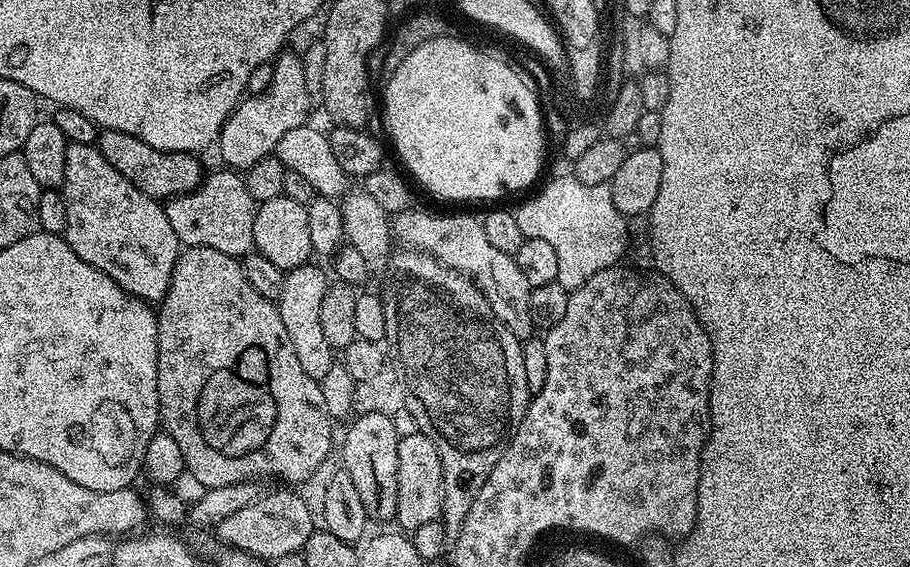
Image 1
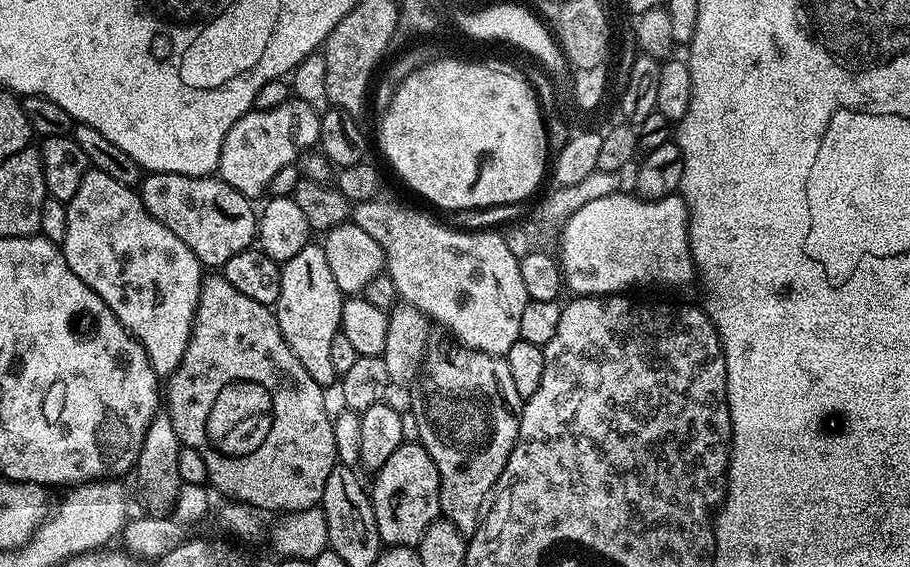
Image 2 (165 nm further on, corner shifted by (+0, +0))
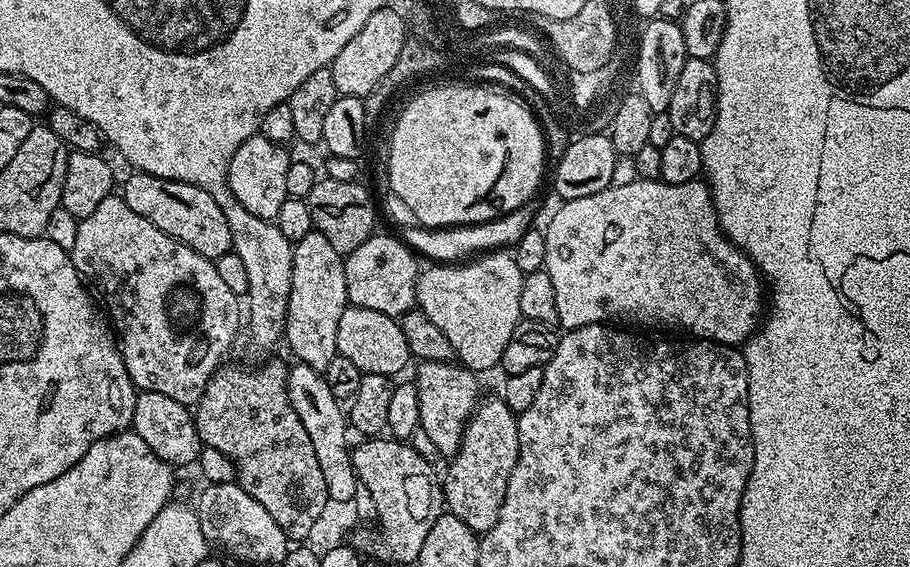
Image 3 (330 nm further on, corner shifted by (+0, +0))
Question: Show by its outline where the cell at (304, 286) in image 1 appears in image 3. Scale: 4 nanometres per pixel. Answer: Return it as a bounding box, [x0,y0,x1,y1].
[284,230,349,370]

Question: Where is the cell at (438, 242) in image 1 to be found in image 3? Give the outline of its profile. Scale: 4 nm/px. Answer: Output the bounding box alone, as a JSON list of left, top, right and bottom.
[416,251,525,374]

